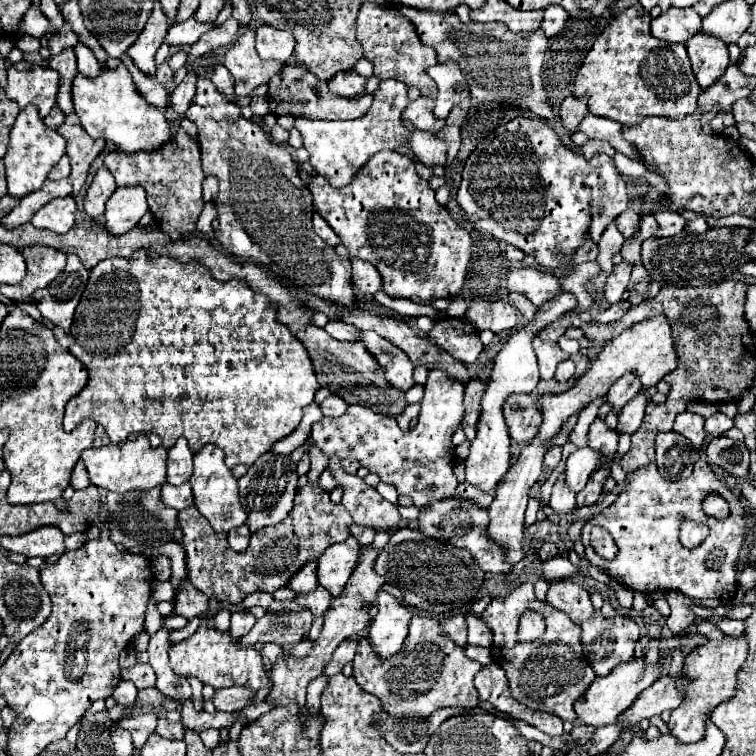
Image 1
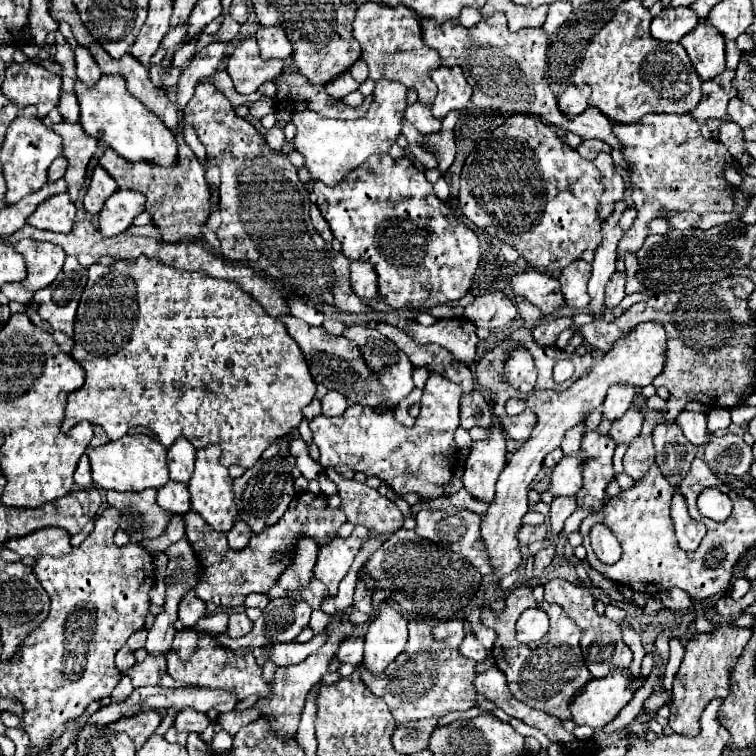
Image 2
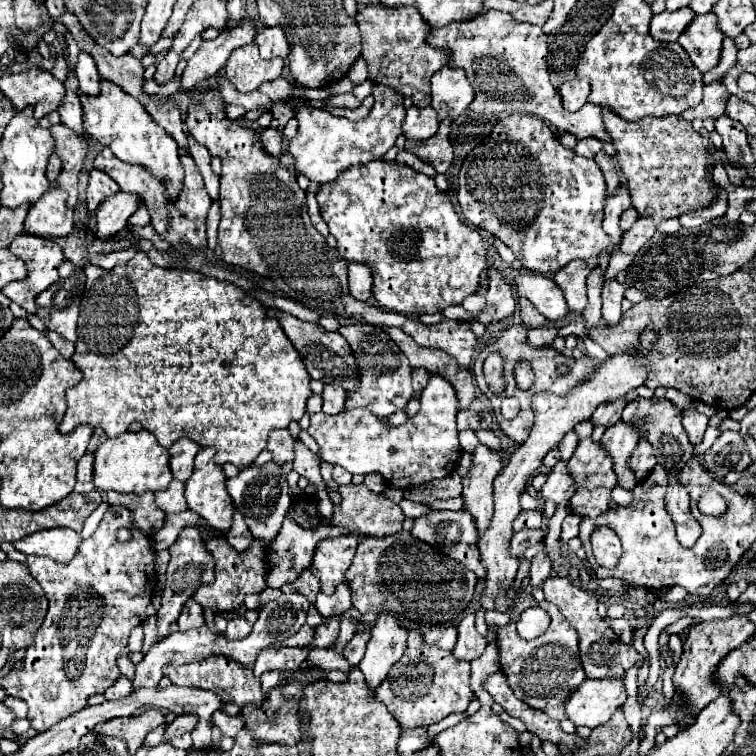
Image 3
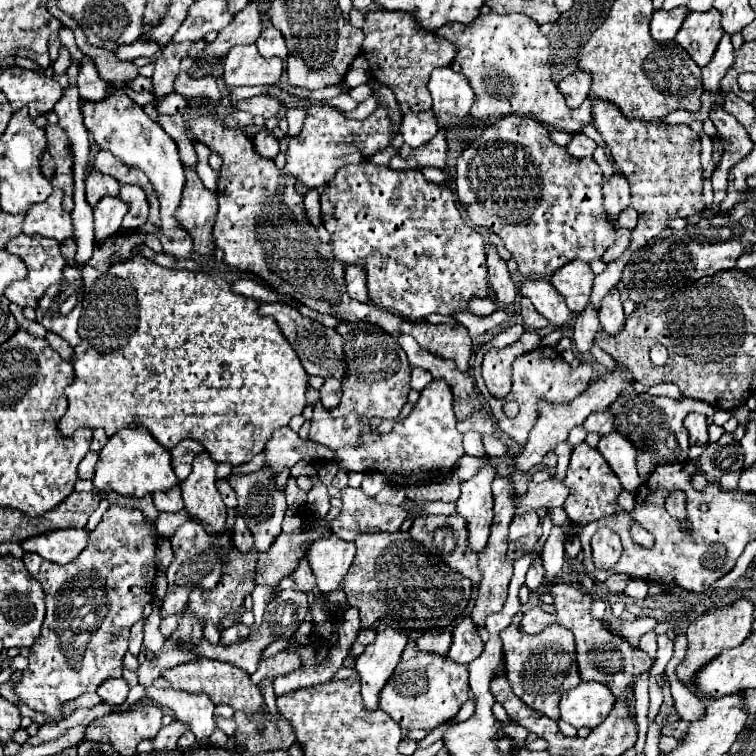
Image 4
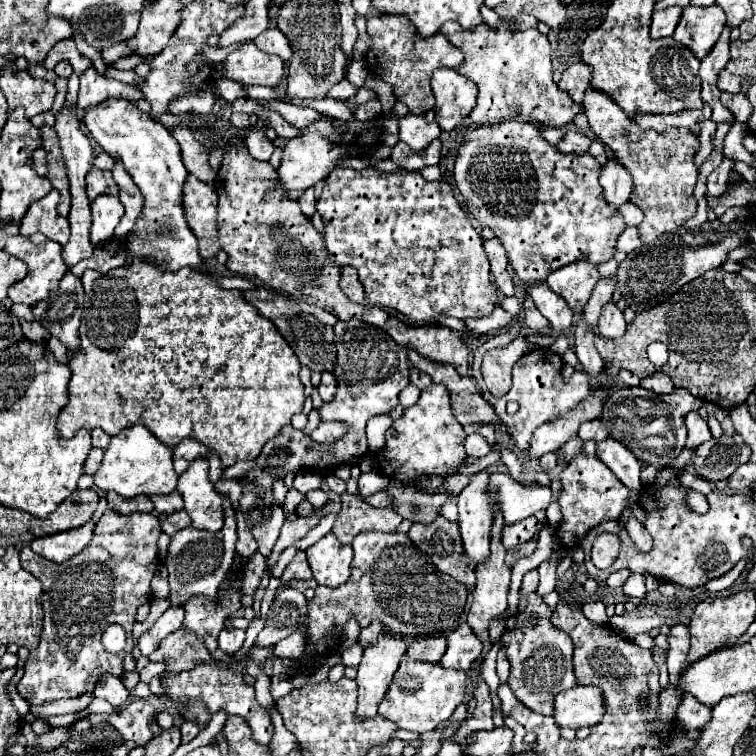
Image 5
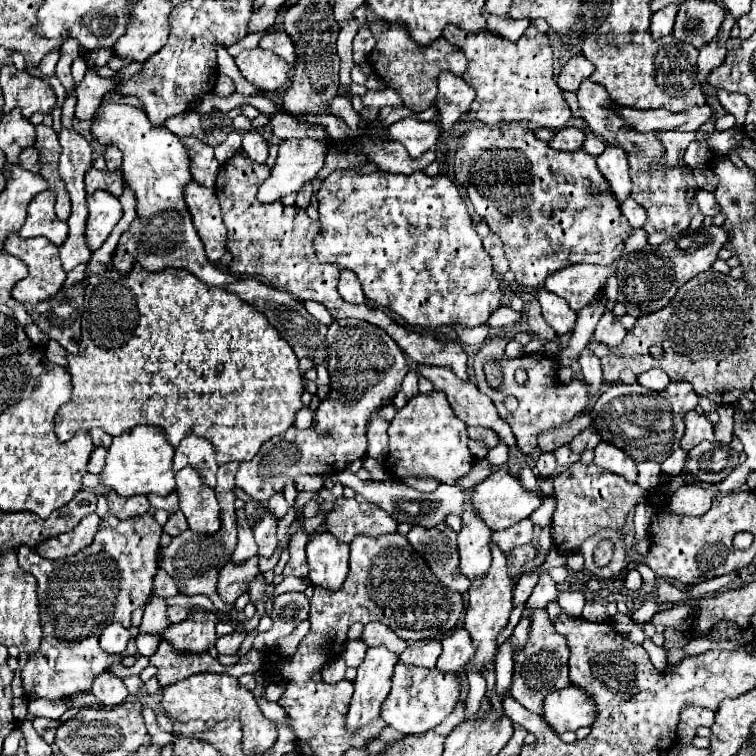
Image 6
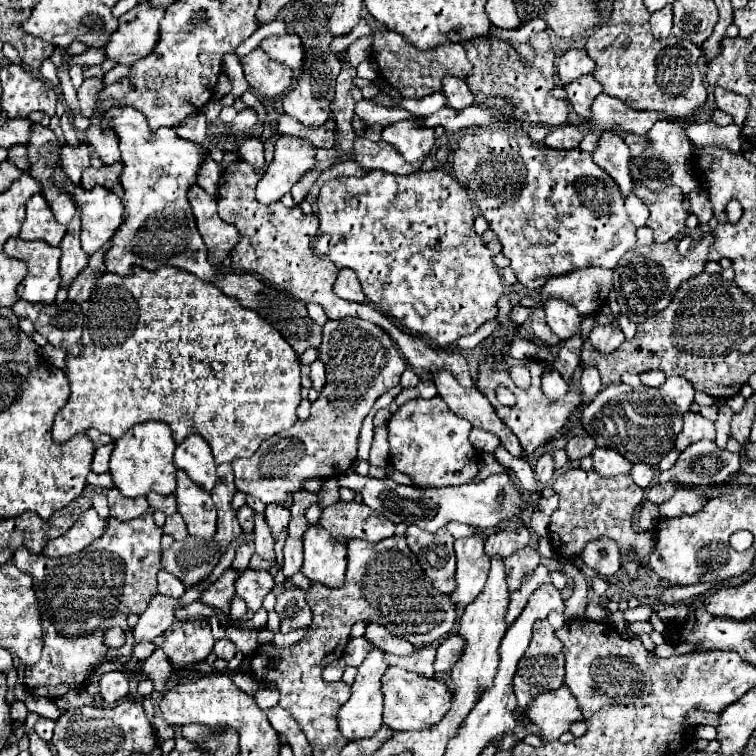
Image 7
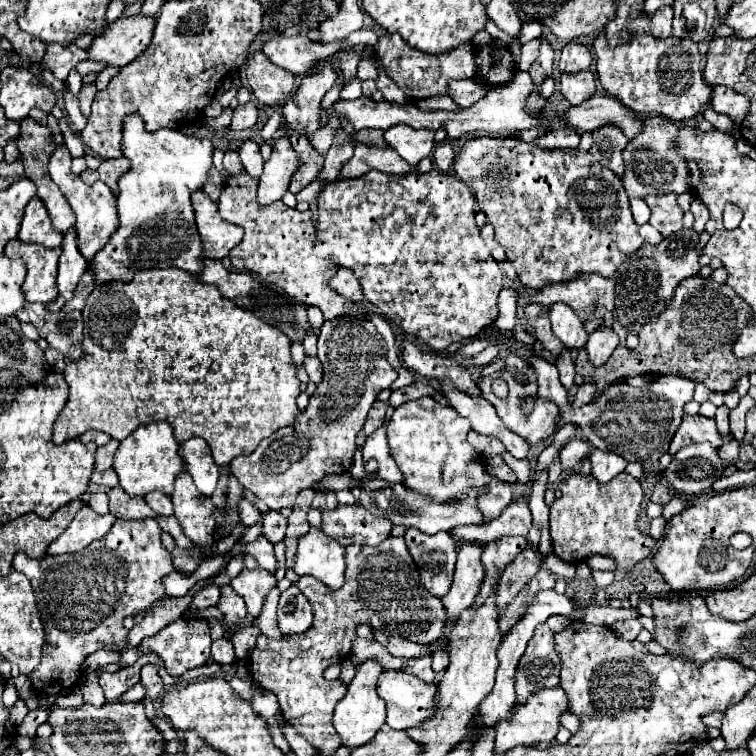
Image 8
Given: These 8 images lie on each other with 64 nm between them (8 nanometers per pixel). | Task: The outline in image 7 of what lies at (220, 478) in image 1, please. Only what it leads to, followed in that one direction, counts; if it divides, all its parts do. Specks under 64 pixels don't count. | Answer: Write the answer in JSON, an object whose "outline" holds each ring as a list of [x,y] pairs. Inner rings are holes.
{"outline":[[[178,470],[178,512],[182,514],[188,534],[198,538],[212,538],[216,532],[216,506],[212,502],[212,494],[200,488],[184,470]]]}

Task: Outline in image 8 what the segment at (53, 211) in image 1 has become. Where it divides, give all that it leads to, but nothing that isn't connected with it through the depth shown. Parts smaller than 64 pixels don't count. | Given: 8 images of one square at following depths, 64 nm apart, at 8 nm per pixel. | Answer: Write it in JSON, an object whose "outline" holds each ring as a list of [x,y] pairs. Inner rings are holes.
{"outline":[[[34,196],[26,206],[18,238],[22,242],[36,242],[46,248],[56,248],[62,244],[62,232],[52,226],[48,210],[38,196]]]}

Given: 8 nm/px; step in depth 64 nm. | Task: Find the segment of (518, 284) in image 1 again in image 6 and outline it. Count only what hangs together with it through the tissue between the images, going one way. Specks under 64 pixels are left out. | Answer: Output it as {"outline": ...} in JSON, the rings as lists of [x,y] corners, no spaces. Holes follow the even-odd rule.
{"outline":[[[540,288],[538,292],[538,302],[542,306],[542,316],[544,320],[556,330],[558,336],[566,334],[568,330],[574,328],[576,324],[576,312],[570,310],[568,302],[556,294],[550,294],[548,290]]]}

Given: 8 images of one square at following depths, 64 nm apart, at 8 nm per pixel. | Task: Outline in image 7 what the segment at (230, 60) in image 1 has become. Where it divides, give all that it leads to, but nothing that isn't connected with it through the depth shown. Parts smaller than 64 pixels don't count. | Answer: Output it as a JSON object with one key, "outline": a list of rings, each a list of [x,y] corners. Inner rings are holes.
{"outline":[[[256,48],[254,52],[242,56],[240,64],[248,84],[262,98],[278,98],[292,84],[294,72],[288,66],[272,60],[262,48]]]}

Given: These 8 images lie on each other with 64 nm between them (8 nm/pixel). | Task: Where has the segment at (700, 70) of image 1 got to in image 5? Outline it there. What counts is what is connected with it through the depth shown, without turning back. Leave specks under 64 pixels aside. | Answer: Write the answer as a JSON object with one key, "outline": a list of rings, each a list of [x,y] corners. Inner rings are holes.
{"outline":[[[686,6],[684,16],[680,18],[680,24],[674,32],[674,40],[690,48],[694,56],[702,60],[714,48],[722,30],[724,30],[724,12],[720,12],[720,8]]]}

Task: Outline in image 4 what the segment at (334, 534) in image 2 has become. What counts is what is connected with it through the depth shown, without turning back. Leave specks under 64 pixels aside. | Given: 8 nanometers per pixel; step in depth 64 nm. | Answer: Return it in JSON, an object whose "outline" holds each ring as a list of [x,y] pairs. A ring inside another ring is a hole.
{"outline":[[[232,548],[228,552],[228,558],[224,560],[224,572],[222,572],[220,584],[216,584],[214,590],[194,590],[188,600],[188,612],[192,612],[202,622],[206,622],[210,618],[220,628],[220,620],[224,616],[236,614],[240,610],[240,606],[244,604],[244,596],[252,594],[252,590],[256,588],[256,584],[254,584],[256,562],[258,562],[256,550],[250,550],[244,554],[244,552],[238,552],[236,548]]]}

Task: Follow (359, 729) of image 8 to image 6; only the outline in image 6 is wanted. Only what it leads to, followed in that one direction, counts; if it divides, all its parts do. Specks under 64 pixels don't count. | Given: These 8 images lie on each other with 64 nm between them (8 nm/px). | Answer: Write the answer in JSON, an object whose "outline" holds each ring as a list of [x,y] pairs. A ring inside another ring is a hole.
{"outline":[[[386,646],[366,650],[366,658],[358,666],[358,676],[354,680],[356,692],[346,714],[348,730],[362,728],[380,718],[380,706],[390,692],[390,680],[398,656],[398,652],[392,652]]]}

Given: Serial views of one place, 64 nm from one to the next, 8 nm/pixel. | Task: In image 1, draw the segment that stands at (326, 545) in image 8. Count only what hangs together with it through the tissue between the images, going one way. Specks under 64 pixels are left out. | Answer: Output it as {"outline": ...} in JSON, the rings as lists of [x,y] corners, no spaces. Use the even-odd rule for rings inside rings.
{"outline":[[[354,536],[346,542],[332,544],[318,560],[318,584],[324,586],[334,598],[342,594],[348,578],[352,576],[360,554],[360,544]]]}

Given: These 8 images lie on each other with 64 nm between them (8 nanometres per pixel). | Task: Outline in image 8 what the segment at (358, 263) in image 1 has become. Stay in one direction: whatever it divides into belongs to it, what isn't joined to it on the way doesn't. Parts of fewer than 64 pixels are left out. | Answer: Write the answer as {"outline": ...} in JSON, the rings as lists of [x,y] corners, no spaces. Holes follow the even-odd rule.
{"outline":[[[338,268],[336,276],[330,280],[330,288],[350,302],[360,304],[364,300],[362,292],[360,292],[360,284],[350,268]]]}

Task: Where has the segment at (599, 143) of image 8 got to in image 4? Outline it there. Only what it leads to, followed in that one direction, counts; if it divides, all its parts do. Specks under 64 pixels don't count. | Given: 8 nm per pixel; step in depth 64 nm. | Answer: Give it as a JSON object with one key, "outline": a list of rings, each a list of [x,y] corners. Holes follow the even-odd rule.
{"outline":[[[614,174],[610,180],[604,182],[604,210],[608,222],[616,222],[620,212],[630,206],[630,184],[624,176]]]}

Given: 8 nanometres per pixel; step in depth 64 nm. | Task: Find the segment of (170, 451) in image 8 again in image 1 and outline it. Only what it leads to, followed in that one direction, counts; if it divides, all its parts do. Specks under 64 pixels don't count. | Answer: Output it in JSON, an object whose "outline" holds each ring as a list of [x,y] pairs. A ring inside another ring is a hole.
{"outline":[[[146,436],[128,440],[124,444],[108,444],[102,448],[90,448],[82,452],[82,462],[88,470],[90,482],[104,490],[128,492],[128,490],[150,490],[152,486],[162,486],[166,482],[166,450],[152,448]]]}

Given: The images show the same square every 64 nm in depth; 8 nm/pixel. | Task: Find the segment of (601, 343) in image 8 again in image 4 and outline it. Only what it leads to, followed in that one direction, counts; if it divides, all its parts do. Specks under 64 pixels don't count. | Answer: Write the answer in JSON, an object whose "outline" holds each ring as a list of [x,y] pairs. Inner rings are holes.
{"outline":[[[610,290],[608,296],[604,298],[604,302],[600,304],[600,324],[604,332],[620,332],[620,328],[624,326],[624,310],[622,310],[622,300],[618,290]]]}

